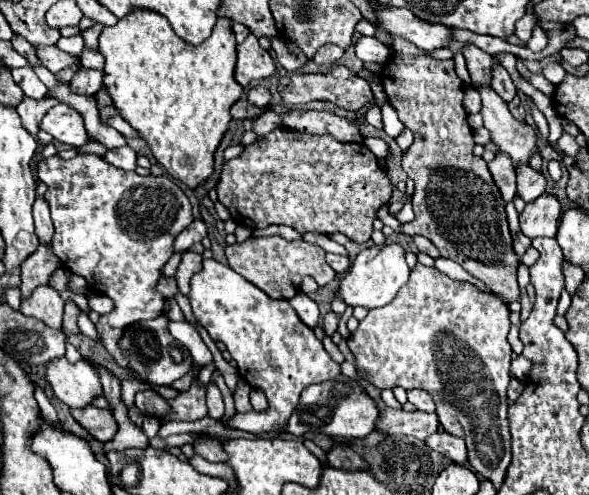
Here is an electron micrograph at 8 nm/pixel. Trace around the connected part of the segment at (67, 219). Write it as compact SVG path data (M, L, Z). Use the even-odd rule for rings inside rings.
M53 155L37 163L37 175L39 181L47 185L45 201L49 203L51 219L55 225L53 253L71 273L85 277L89 289L109 295L113 299L115 309L97 321L97 331L105 349L115 357L117 365L127 367L127 361L123 361L117 341L127 325L141 319L155 319L163 313L165 299L161 293L155 291L155 285L161 277L161 267L173 255L175 237L193 221L191 203L175 179L167 175L141 177L135 171L129 173L117 169L99 155L77 155L73 159L61 159L59 155Z

